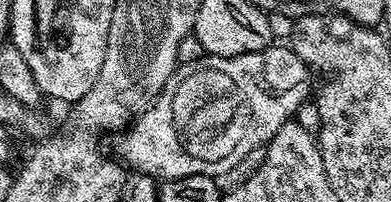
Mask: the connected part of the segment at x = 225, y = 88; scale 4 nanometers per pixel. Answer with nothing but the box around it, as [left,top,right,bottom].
[120,47,311,181]

